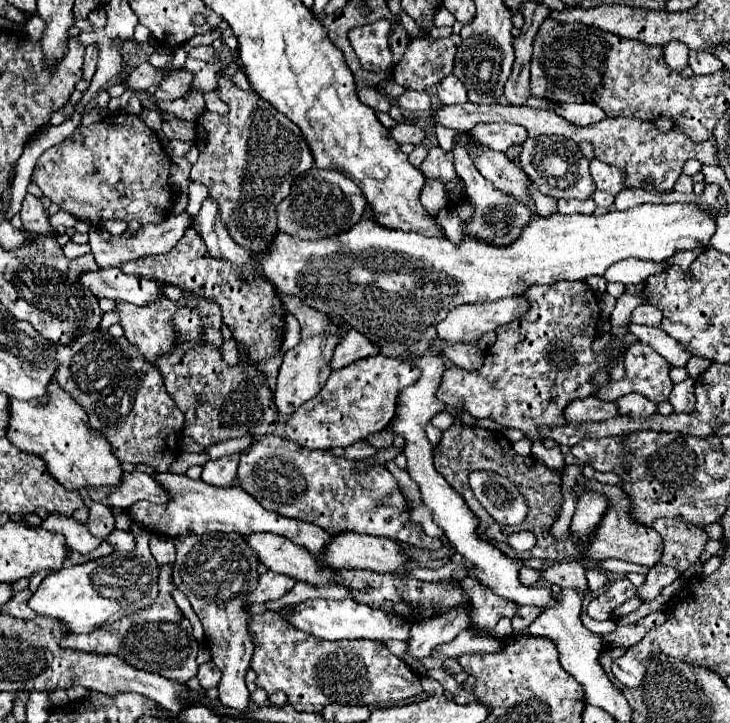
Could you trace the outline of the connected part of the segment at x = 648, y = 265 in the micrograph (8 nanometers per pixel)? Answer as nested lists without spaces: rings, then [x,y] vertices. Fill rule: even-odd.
[[[625,259],[621,263],[615,263],[607,269],[605,279],[607,281],[619,281],[623,285],[635,285],[643,283],[647,277],[661,273],[669,263],[657,263],[657,261],[643,261],[643,259]]]

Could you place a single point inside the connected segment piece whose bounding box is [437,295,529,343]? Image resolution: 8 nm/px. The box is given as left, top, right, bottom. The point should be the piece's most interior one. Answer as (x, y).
(468, 323)

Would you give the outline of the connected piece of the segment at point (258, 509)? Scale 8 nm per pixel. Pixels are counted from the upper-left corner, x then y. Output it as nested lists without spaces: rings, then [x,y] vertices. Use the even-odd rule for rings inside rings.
[[[157,473],[153,475],[171,491],[171,503],[165,503],[163,507],[155,507],[151,503],[137,503],[129,509],[129,515],[135,523],[147,527],[151,533],[167,535],[167,537],[187,537],[187,535],[205,535],[205,533],[275,533],[283,535],[289,541],[293,541],[299,547],[305,547],[319,563],[319,567],[327,567],[325,561],[325,547],[331,539],[327,531],[321,527],[315,527],[311,523],[299,523],[299,519],[287,519],[283,515],[275,515],[273,511],[267,511],[261,507],[259,501],[255,501],[247,491],[241,487],[213,487],[203,481],[193,481],[187,475],[173,475],[173,473]]]

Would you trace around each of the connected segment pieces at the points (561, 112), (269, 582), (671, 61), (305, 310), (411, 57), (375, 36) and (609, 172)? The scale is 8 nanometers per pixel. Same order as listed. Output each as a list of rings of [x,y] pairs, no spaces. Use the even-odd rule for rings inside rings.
[[[559,103],[555,105],[555,113],[579,127],[587,127],[605,119],[603,109],[593,103]]]
[[[267,571],[263,575],[259,575],[259,583],[257,589],[251,591],[251,597],[247,597],[247,603],[265,603],[265,601],[273,601],[283,597],[285,593],[289,593],[295,585],[295,579],[291,579],[289,575],[279,575],[273,571]]]
[[[669,43],[667,47],[663,47],[663,57],[667,67],[671,67],[673,71],[683,71],[687,67],[689,51],[687,47],[683,47],[683,43]]]
[[[279,293],[283,307],[287,307],[287,313],[295,315],[301,323],[301,337],[311,337],[311,335],[319,335],[319,333],[339,333],[339,329],[335,325],[331,325],[327,321],[327,315],[323,315],[321,311],[305,305],[299,297],[291,297],[291,295],[283,295]]]
[[[451,35],[441,41],[435,41],[433,37],[409,41],[403,59],[393,71],[395,83],[415,91],[425,91],[433,87],[443,77],[453,73],[455,51],[459,43],[459,35]]]
[[[381,19],[379,23],[371,23],[349,33],[351,47],[367,71],[389,71],[391,67],[391,49],[387,47],[387,31],[395,27],[393,21]]]
[[[591,159],[589,165],[591,177],[597,185],[597,189],[607,191],[611,195],[617,195],[623,187],[623,175],[619,175],[619,171],[615,171],[615,167],[607,167],[607,163],[599,163],[599,159]]]

